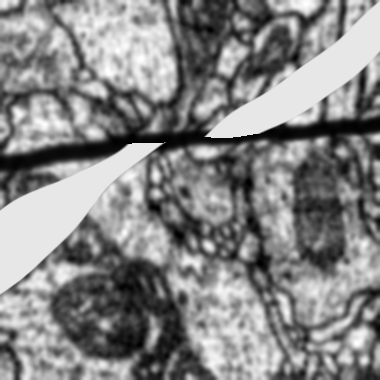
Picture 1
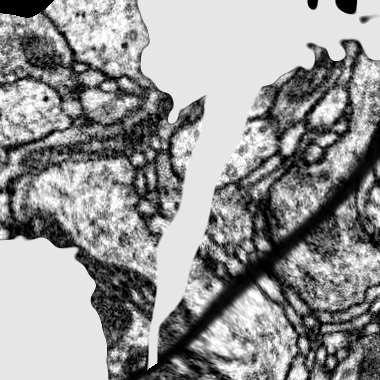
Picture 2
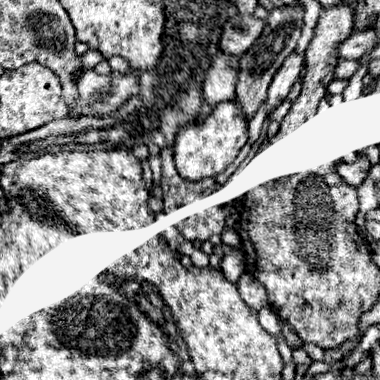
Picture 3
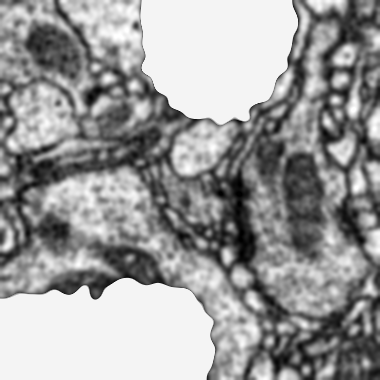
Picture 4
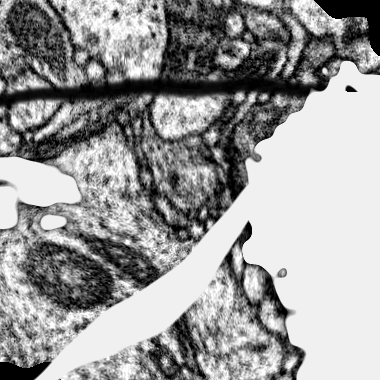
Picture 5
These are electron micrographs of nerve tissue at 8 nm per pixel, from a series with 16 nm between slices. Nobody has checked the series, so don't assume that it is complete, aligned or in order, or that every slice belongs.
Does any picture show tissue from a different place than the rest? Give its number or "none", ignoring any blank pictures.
none

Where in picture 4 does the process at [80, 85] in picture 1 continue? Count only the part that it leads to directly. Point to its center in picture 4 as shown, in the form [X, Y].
[107, 79]

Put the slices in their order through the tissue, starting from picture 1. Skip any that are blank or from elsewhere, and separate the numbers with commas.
1, 2, 3, 4, 5

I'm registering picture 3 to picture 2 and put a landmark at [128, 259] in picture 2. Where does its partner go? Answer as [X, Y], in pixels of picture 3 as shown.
[142, 267]

